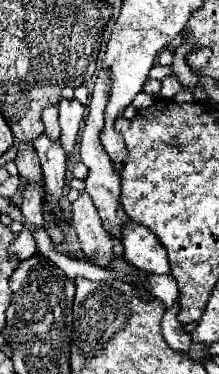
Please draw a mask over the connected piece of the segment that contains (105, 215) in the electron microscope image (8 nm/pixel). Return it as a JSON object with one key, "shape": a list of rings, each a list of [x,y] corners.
{"shape":[[[102,73],[98,75],[96,79],[96,85],[94,85],[94,93],[92,93],[92,99],[90,99],[90,105],[88,105],[88,117],[86,117],[86,125],[84,125],[84,131],[82,131],[82,141],[80,141],[80,155],[82,155],[82,163],[90,169],[88,171],[88,177],[86,177],[86,193],[90,195],[98,215],[100,215],[100,221],[102,221],[102,227],[114,237],[114,239],[122,239],[122,227],[128,223],[128,215],[122,211],[120,207],[120,177],[118,173],[114,171],[112,167],[112,161],[110,157],[104,153],[102,149],[102,143],[100,143],[100,131],[104,127],[104,107],[106,107],[106,99],[108,99],[108,75]]]}

